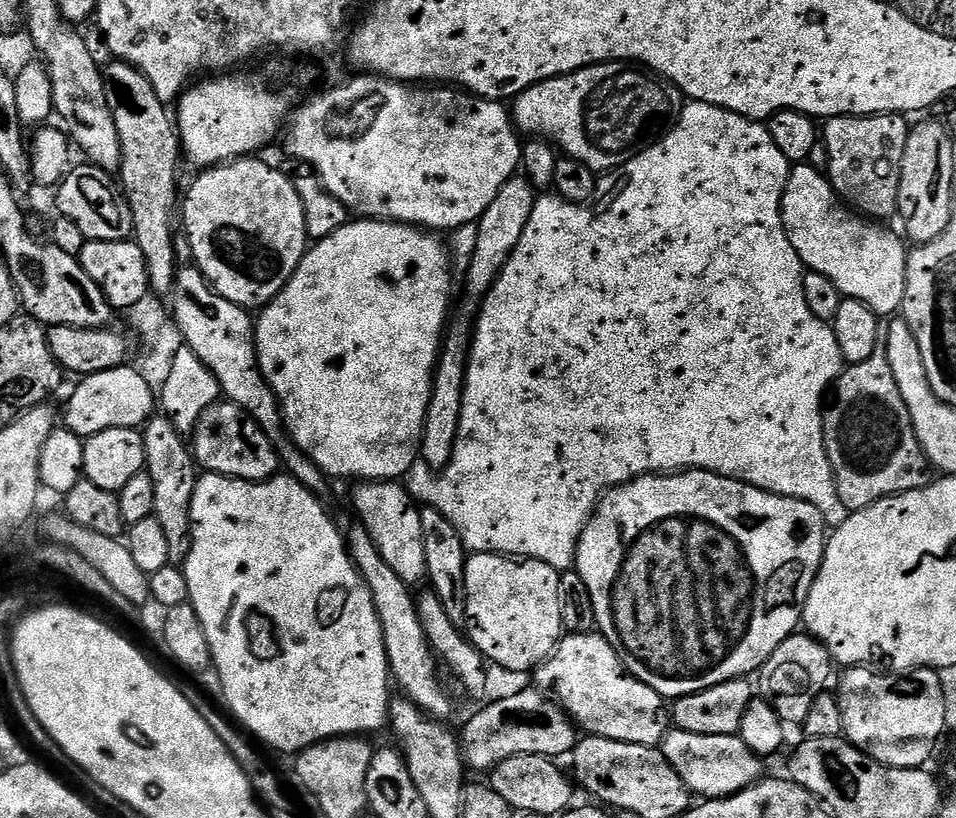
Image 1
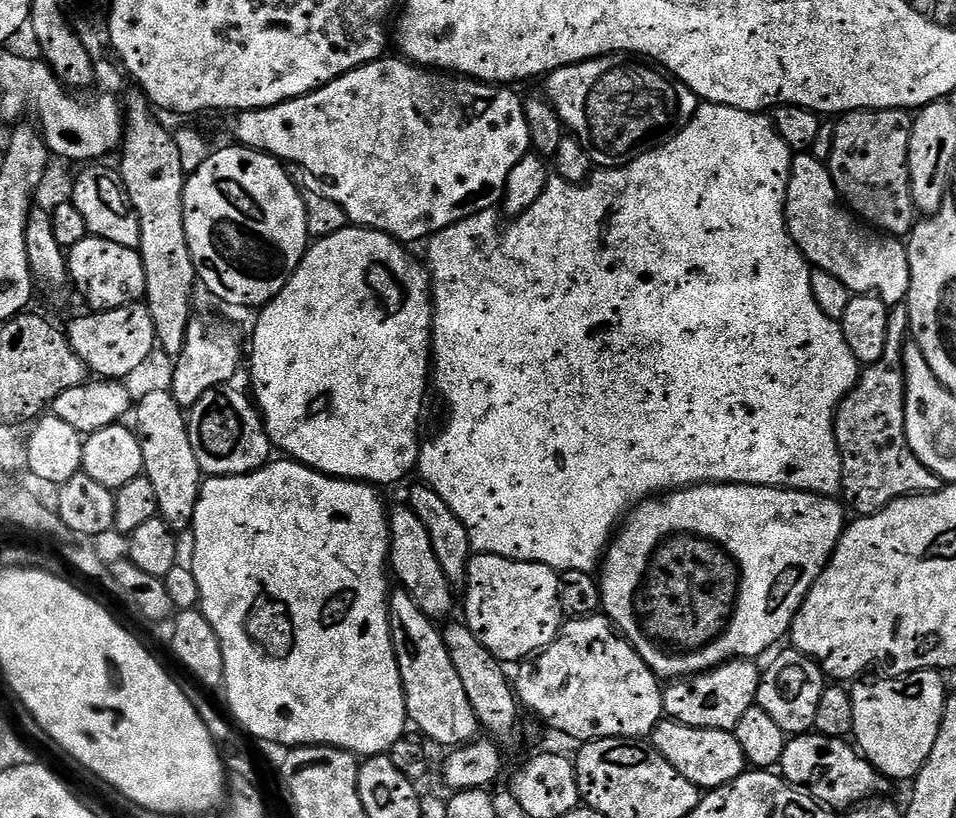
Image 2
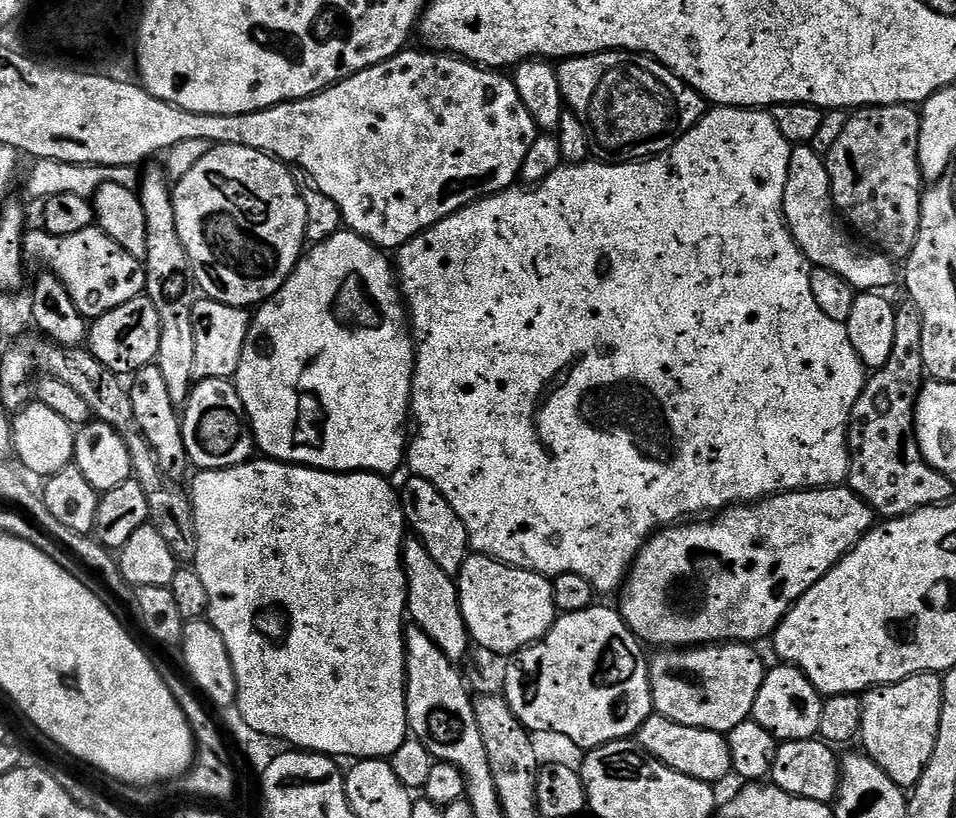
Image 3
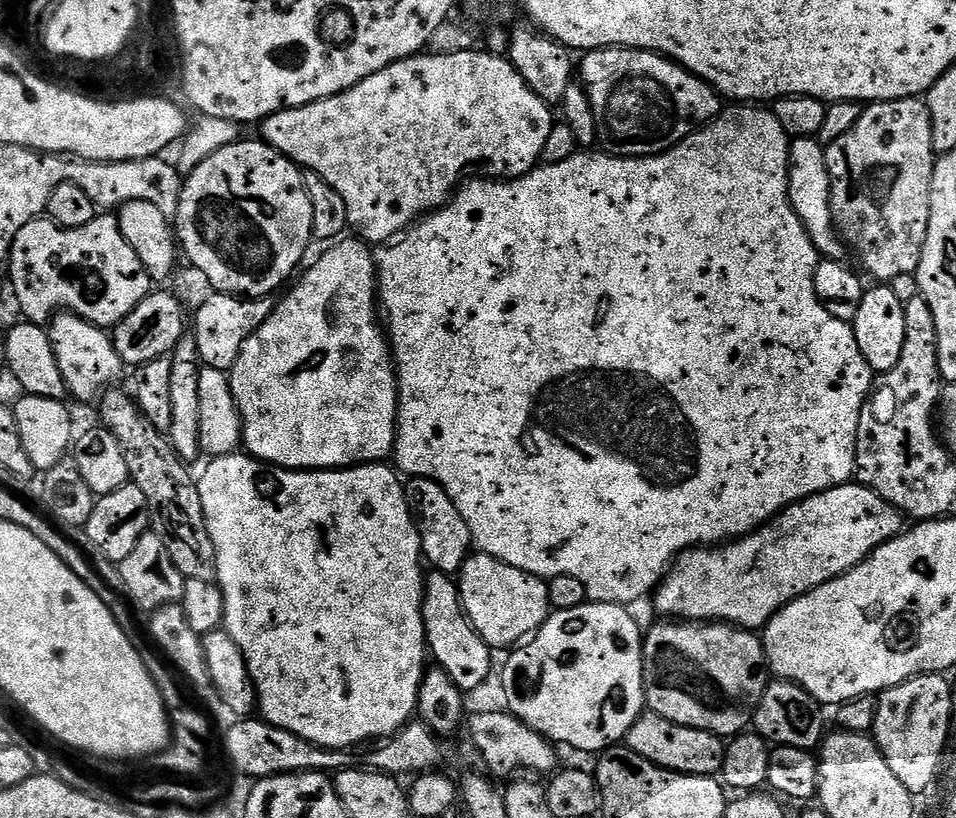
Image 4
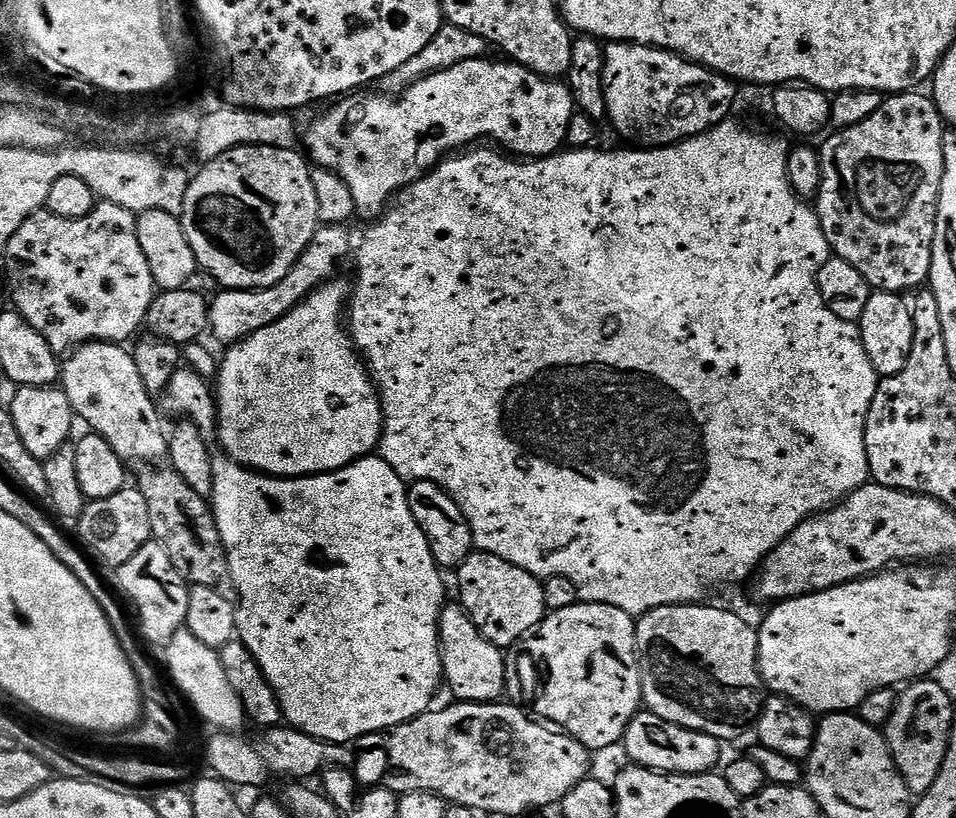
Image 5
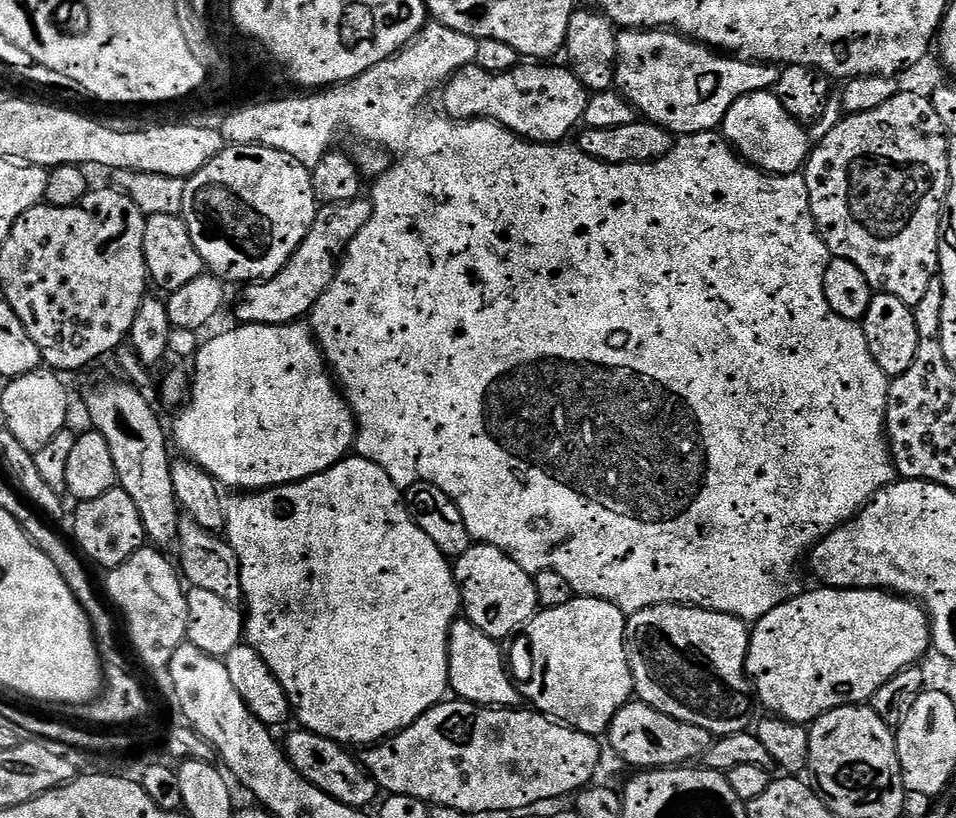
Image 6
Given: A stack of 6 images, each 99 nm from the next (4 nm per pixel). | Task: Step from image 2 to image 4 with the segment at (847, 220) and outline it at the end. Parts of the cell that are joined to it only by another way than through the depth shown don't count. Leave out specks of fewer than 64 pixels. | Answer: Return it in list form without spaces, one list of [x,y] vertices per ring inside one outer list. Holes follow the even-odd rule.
[[[796,138],[788,146],[788,201],[821,257],[845,259],[846,245],[832,222],[830,174],[826,170],[825,145],[816,138]]]

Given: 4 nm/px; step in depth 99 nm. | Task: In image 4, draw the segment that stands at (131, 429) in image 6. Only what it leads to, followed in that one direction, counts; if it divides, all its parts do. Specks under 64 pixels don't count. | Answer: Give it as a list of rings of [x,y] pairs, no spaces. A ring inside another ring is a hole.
[[[61,310],[48,321],[46,331],[52,343],[54,358],[58,362],[58,370],[62,370],[64,387],[69,397],[95,401],[105,389],[115,385],[119,381],[116,379],[126,371],[124,361],[112,345],[111,335],[97,324],[91,324],[73,312]]]

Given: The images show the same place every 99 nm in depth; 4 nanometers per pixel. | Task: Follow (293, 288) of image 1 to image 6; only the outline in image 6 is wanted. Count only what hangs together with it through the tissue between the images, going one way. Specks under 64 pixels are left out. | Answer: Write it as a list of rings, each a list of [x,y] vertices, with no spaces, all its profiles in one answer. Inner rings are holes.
[[[304,322],[295,324],[240,324],[235,327],[229,332],[222,333],[221,336],[214,337],[209,344],[204,342],[199,345],[199,351],[194,357],[196,372],[194,370],[190,403],[179,413],[181,416],[173,422],[172,428],[170,424],[170,436],[175,447],[177,444],[184,451],[181,453],[187,459],[193,460],[198,467],[205,468],[216,479],[217,484],[225,489],[236,488],[232,490],[263,490],[265,488],[278,488],[281,484],[297,484],[300,480],[326,471],[327,468],[334,466],[349,455],[356,446],[356,416],[348,404],[348,399],[344,397],[343,391],[338,387],[337,381],[330,371],[330,365],[314,339],[311,327]]]

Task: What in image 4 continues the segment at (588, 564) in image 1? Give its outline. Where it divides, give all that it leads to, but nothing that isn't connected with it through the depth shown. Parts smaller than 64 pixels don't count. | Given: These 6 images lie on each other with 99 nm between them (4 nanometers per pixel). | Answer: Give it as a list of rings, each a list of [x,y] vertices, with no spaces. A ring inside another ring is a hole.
[[[849,482],[828,488],[790,505],[746,536],[723,546],[701,546],[681,552],[654,589],[656,608],[664,615],[661,617],[675,618],[680,622],[719,622],[745,630],[763,629],[791,600],[846,574],[862,563],[875,548],[900,535],[904,523],[905,517],[897,508],[866,486]]]

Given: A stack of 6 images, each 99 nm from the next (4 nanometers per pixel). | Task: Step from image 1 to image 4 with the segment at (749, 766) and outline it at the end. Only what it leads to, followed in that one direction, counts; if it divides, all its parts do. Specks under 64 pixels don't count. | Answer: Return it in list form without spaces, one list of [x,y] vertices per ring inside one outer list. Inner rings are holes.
[[[646,710],[634,722],[626,737],[627,747],[646,758],[651,764],[657,764],[667,772],[681,772],[683,776],[711,776],[724,771],[725,741],[706,730],[694,730],[690,726],[678,726],[658,713]]]

